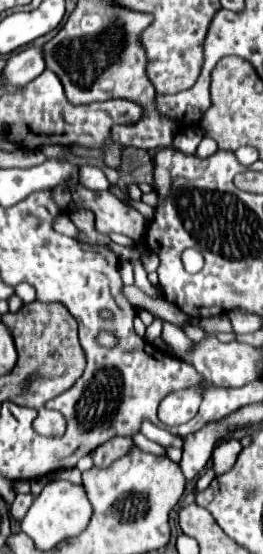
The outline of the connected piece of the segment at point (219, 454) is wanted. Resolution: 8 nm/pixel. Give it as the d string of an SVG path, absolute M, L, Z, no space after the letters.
M224 439L214 449L214 455L212 455L214 471L216 473L228 473L234 467L234 463L236 463L236 459L240 455L240 449L242 449L240 441L236 441L236 439Z

